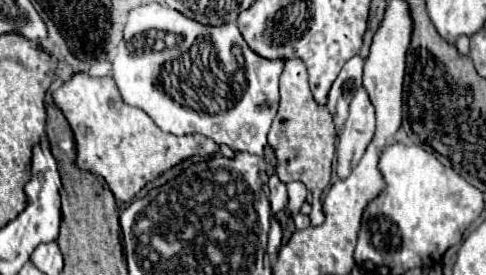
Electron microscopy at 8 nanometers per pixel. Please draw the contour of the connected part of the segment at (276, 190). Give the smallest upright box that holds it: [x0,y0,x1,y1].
[269,174,287,214]

